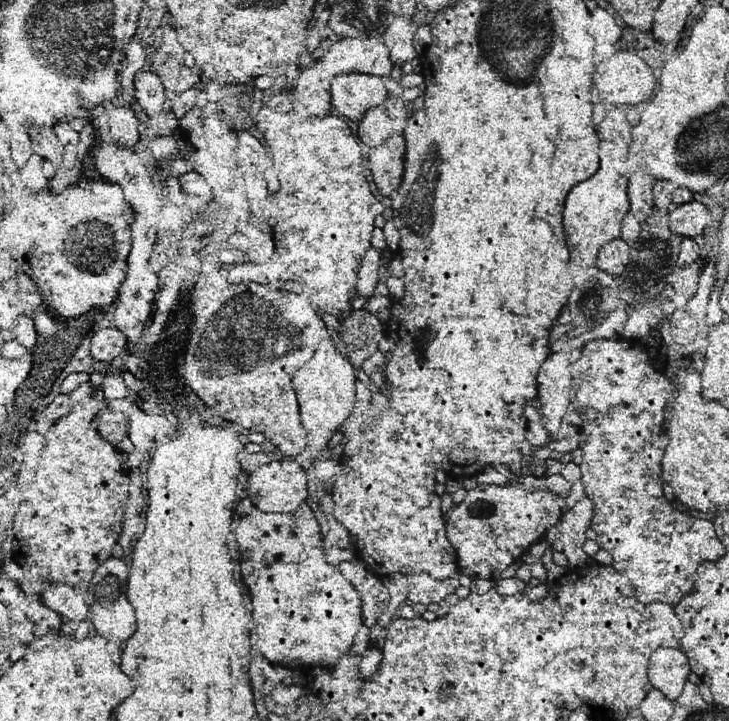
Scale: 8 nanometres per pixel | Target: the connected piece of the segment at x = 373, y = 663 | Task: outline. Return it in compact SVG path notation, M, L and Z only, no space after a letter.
M368 645L366 651L362 653L362 663L358 667L358 677L360 679L368 679L374 675L374 671L380 667L382 663L382 651L376 645Z

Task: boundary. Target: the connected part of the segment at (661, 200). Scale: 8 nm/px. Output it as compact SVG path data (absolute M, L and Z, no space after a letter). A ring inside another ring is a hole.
M654 181L654 199L656 199L656 209L668 211L674 207L670 201L670 195L674 193L674 185L670 181Z

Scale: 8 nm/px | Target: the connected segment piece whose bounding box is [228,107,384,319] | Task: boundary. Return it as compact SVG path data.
M262 107L256 115L256 127L268 143L272 155L272 169L278 175L280 189L272 195L272 221L276 253L264 265L240 263L228 267L228 279L232 283L270 283L270 281L296 281L304 289L304 299L316 309L322 309L336 319L350 315L350 299L356 295L356 271L362 255L370 249L370 237L374 231L374 217L384 211L380 201L370 193L366 177L362 173L362 153L348 125L338 115L312 117L302 109L288 113L276 113Z

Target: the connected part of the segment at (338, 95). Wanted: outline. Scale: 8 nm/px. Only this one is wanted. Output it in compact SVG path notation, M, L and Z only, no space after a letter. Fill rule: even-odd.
M342 73L332 79L332 107L346 119L360 119L370 107L386 101L382 77L368 73Z

